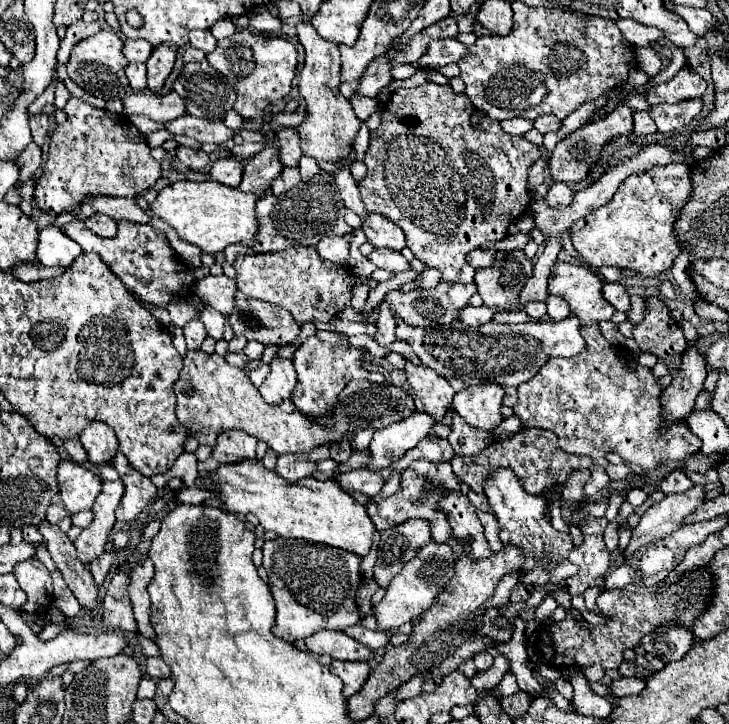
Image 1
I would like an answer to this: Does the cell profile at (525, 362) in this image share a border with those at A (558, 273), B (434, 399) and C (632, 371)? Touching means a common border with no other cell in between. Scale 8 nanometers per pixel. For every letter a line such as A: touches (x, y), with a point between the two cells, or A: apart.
A: touches (578, 319)
B: touches (433, 369)
C: touches (559, 355)

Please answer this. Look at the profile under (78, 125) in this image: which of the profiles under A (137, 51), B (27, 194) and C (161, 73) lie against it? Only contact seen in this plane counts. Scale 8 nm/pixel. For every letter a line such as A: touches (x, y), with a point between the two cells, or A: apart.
A: apart
B: touches (33, 190)
C: apart

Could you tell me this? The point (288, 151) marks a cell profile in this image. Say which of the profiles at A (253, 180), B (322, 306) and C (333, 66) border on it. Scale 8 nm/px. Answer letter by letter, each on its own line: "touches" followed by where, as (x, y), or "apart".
A: touches (276, 155)
B: apart
C: touches (299, 141)

